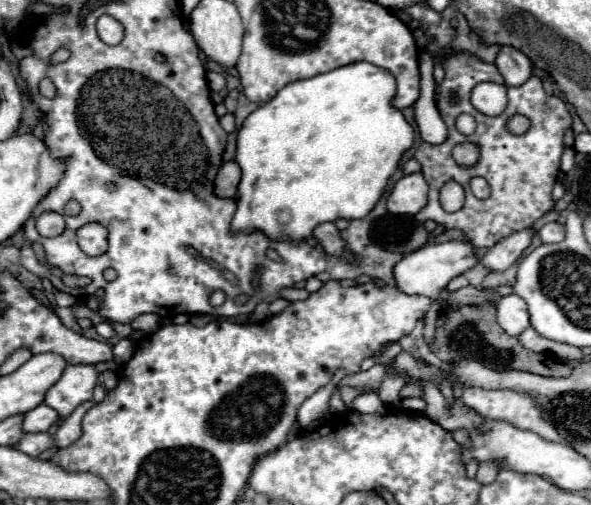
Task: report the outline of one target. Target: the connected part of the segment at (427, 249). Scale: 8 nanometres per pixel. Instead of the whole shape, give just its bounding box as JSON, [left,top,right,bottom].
[393,241,475,346]

